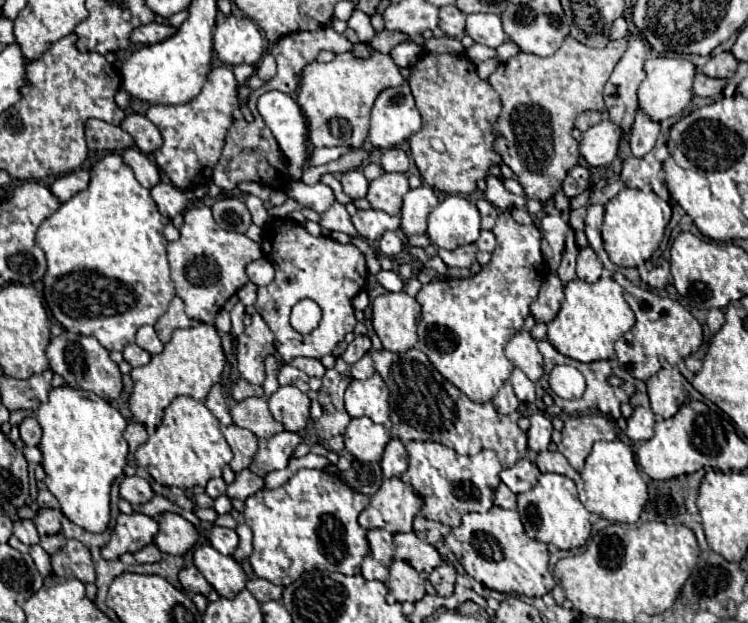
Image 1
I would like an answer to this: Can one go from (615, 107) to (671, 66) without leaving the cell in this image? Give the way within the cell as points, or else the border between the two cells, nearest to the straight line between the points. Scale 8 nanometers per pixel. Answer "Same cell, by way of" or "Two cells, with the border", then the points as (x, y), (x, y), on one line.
Two cells, with the border (639, 110), (638, 89), (640, 88), (642, 81), (644, 81), (644, 79), (646, 78), (645, 62), (651, 54)

